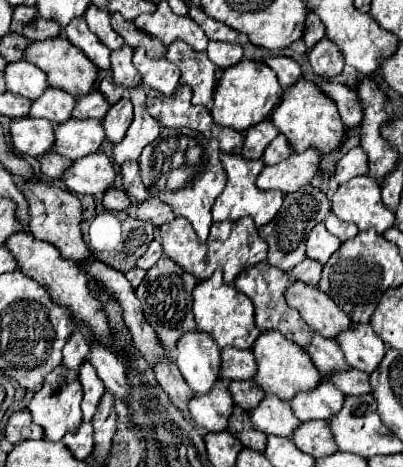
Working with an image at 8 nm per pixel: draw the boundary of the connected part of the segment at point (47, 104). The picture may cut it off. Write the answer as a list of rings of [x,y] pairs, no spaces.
[[[48,87],[36,101],[32,101],[32,109],[28,115],[44,117],[50,119],[54,125],[60,125],[62,121],[72,117],[74,101],[76,97],[72,97],[70,93],[64,93],[62,89],[56,87]]]

